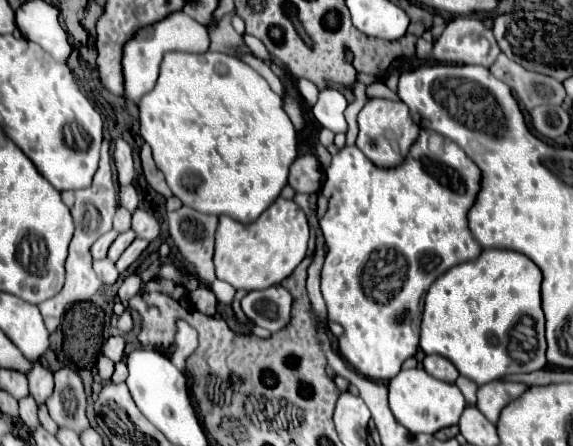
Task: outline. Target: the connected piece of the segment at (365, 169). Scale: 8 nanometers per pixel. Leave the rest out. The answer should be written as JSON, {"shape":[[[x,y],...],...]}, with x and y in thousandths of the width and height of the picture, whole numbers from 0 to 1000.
{"shape":[[[735,287],[731,309],[724,314],[724,323],[717,327],[714,345],[707,350],[707,359],[689,372],[689,377],[661,377],[654,372],[623,327],[602,327],[599,336],[592,336],[581,359],[578,372],[567,381],[567,408],[560,417],[560,426],[553,430],[553,484],[560,493],[560,516],[567,525],[567,543],[571,543],[571,574],[567,574],[567,592],[564,592],[564,610],[560,610],[560,655],[571,682],[571,713],[595,726],[599,731],[599,753],[592,758],[592,794],[634,843],[647,848],[647,852],[682,852],[686,843],[693,843],[693,834],[700,830],[700,816],[724,798],[728,780],[731,780],[731,726],[735,726],[735,682],[738,682],[738,659],[749,650],[749,641],[787,596],[798,596],[805,587],[818,587],[829,583],[832,570],[839,565],[839,552],[829,543],[829,534],[818,520],[815,507],[815,471],[822,462],[822,453],[832,439],[836,426],[836,408],[839,408],[839,386],[832,381],[832,372],[822,363],[822,354],[787,314],[770,309],[766,305],[766,323],[752,323],[759,305],[752,300],[752,291]]]}

